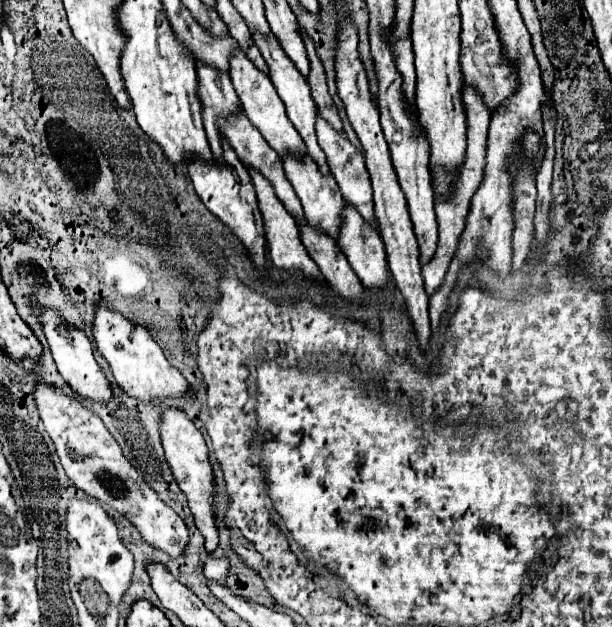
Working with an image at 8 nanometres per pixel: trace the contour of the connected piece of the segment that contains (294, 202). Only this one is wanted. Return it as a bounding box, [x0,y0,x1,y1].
[220,112,304,224]

